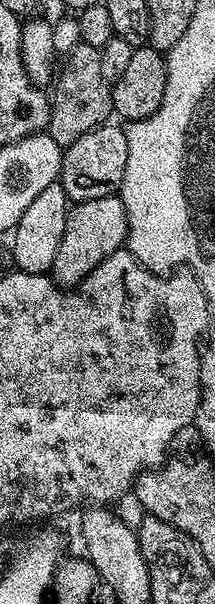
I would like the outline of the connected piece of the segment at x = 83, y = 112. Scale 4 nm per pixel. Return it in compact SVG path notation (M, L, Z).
M80 42L68 52L60 63L60 70L52 83L52 94L49 96L50 101L50 122L48 124L48 134L63 149L72 145L72 141L80 141L84 133L102 126L112 115L112 104L110 102L111 84L106 82L104 72L100 69L100 57L98 56L99 48Z

